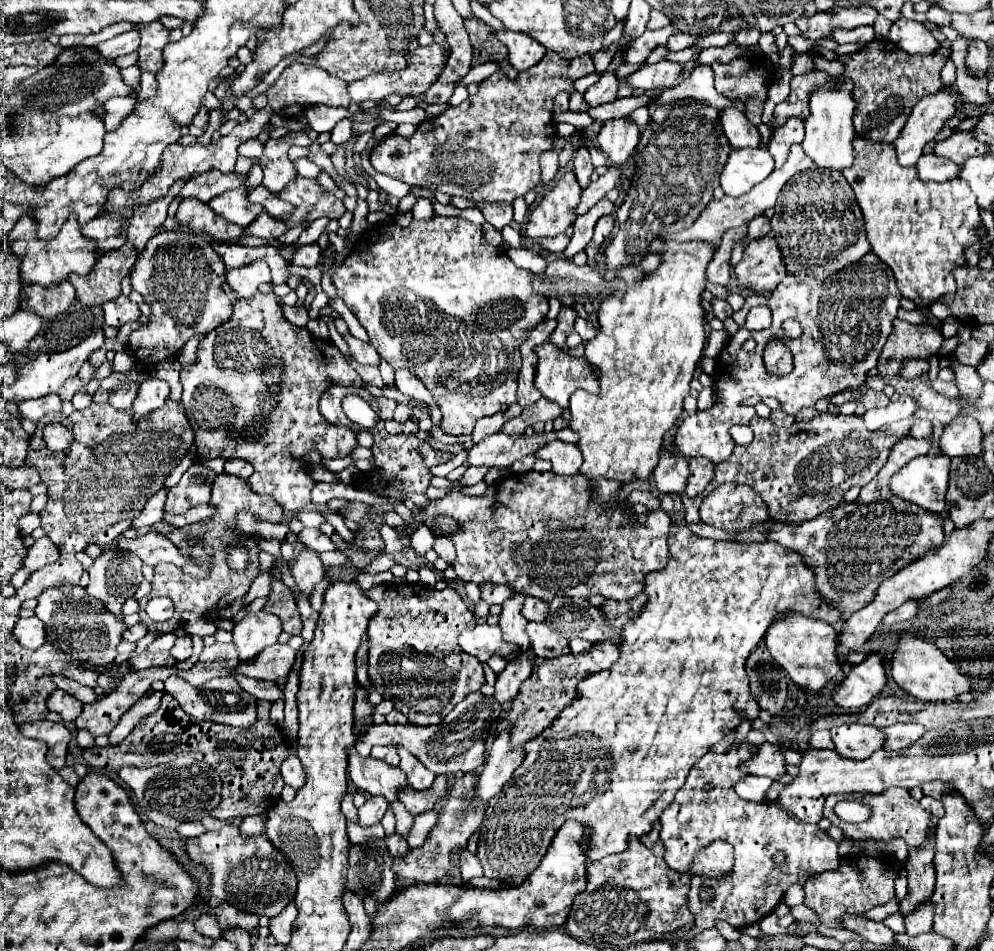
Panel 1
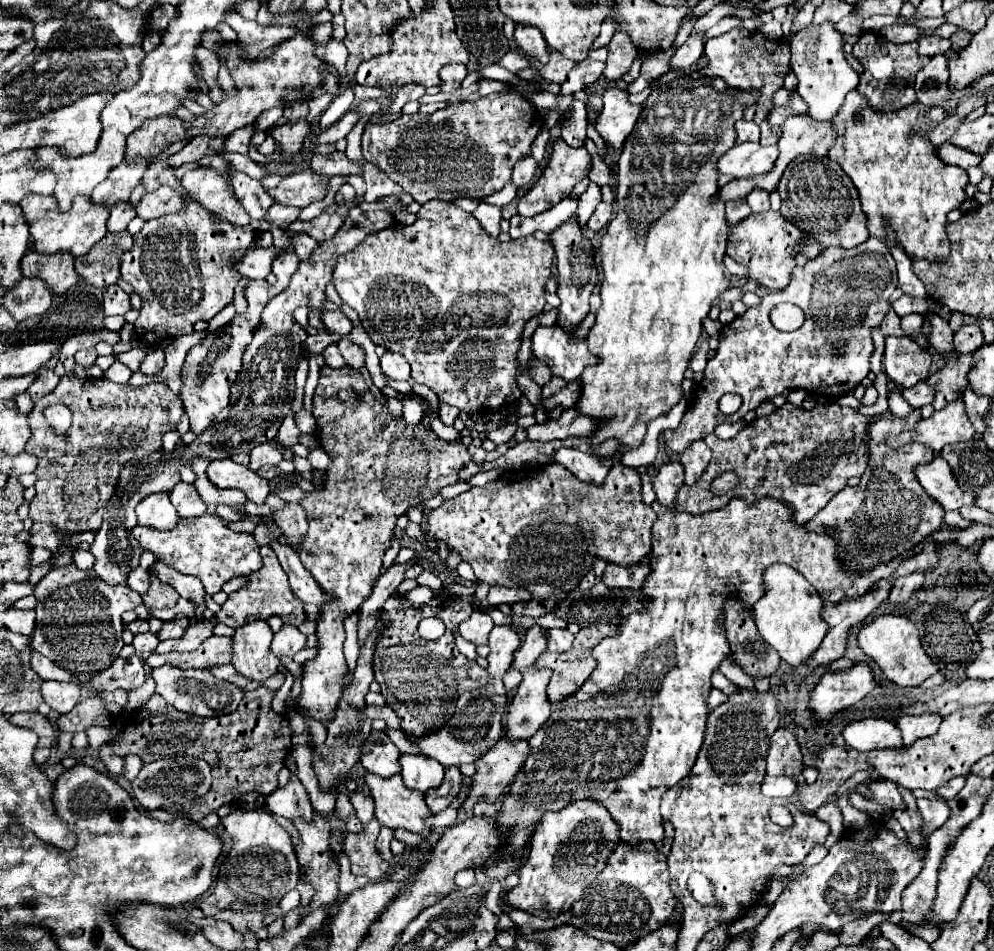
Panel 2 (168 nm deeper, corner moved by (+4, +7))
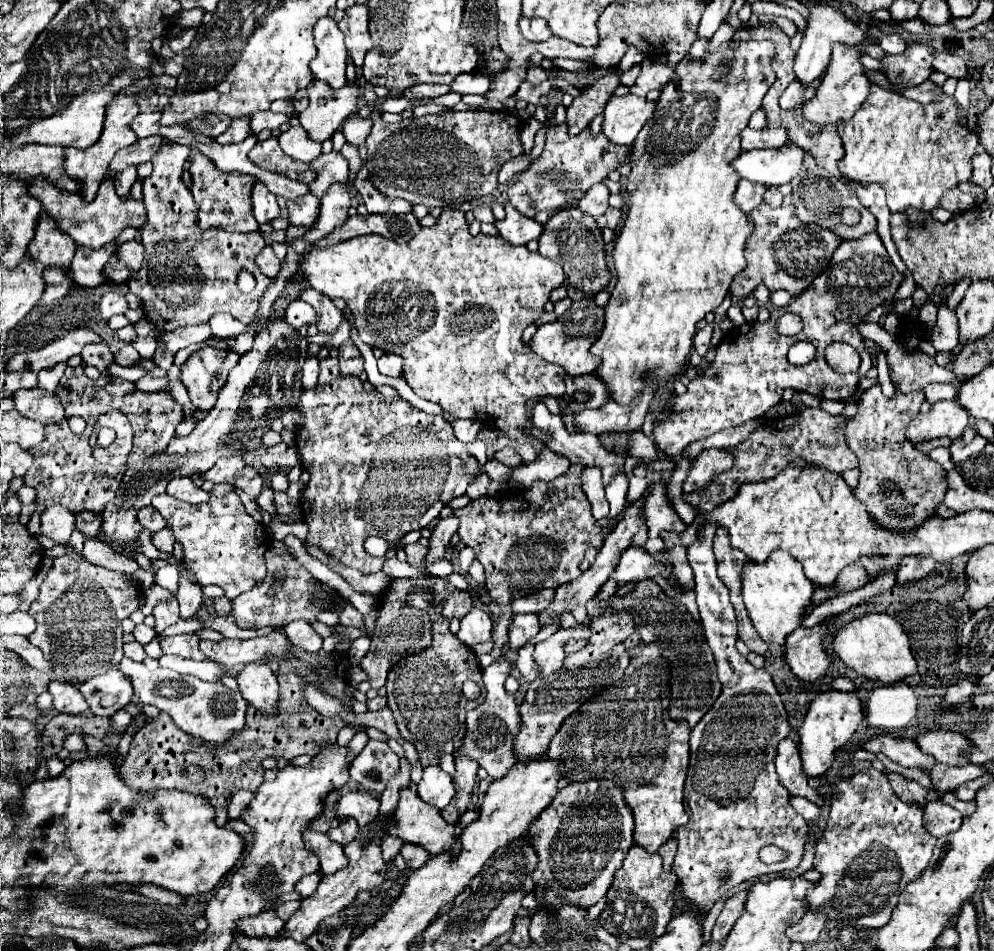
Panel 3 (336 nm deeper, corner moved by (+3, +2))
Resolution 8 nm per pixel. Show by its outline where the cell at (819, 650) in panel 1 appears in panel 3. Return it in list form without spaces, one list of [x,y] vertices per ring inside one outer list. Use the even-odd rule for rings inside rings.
[[[774,550],[764,564],[748,560],[742,568],[742,596],[746,610],[760,638],[768,644],[782,646],[786,642],[786,636],[802,626],[802,616],[806,612],[806,606],[810,604],[812,592],[814,584],[806,578],[802,564],[784,550]]]

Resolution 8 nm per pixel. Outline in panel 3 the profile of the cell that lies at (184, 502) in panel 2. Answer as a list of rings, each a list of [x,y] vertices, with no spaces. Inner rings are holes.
[[[178,476],[174,480],[170,480],[168,484],[168,490],[166,490],[170,496],[182,500],[182,502],[188,502],[188,504],[202,504],[206,500],[210,500],[210,492],[198,488],[192,478],[188,476]]]

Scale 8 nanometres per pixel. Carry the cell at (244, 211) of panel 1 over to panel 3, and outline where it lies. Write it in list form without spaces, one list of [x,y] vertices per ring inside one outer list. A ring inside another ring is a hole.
[[[260,182],[254,186],[252,206],[254,206],[254,218],[260,224],[262,222],[270,222],[270,220],[274,220],[280,214],[280,206],[276,202],[276,196]]]

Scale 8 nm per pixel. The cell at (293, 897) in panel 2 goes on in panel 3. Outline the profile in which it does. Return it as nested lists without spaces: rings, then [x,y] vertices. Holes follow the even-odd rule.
[[[322,872],[308,874],[308,876],[304,876],[304,878],[300,878],[300,880],[298,880],[298,884],[296,884],[296,890],[300,892],[300,896],[302,896],[302,898],[306,898],[308,894],[312,894],[312,892],[318,888],[320,880],[322,880]]]

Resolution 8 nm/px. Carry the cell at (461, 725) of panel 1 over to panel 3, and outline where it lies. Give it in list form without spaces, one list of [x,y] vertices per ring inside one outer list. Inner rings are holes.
[[[504,658],[500,662],[492,662],[488,668],[482,670],[483,684],[486,686],[488,694],[486,694],[484,702],[468,714],[468,718],[466,718],[468,720],[466,740],[464,740],[462,748],[454,754],[454,756],[458,756],[458,754],[466,752],[466,756],[476,760],[496,780],[502,778],[516,762],[514,738],[520,732],[520,724],[522,724],[516,698],[504,690],[504,680],[508,676],[510,676],[510,662]]]

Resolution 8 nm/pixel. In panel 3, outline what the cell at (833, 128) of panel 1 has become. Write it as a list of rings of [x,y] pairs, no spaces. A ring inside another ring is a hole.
[[[814,2],[812,6],[808,6],[808,12],[810,12],[808,28],[806,28],[806,34],[802,38],[802,46],[796,52],[796,60],[794,60],[794,72],[796,72],[798,80],[804,84],[810,84],[822,70],[828,68],[830,50],[832,50],[834,42],[854,44],[854,42],[866,38],[864,32],[858,28],[858,24],[854,24],[850,18],[846,18],[838,8],[834,8],[828,2]]]

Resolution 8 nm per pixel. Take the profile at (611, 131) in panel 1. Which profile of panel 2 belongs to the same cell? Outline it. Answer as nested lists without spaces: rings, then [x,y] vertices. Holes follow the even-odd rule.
[[[617,87],[605,89],[603,93],[603,109],[597,117],[595,129],[611,149],[623,147],[641,113],[641,105],[631,105],[627,95],[629,93],[625,89]]]

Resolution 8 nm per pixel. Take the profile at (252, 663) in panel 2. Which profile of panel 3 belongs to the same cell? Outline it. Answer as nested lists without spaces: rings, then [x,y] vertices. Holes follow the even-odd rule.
[[[248,664],[236,678],[242,698],[266,716],[278,714],[280,690],[274,672],[266,664]]]

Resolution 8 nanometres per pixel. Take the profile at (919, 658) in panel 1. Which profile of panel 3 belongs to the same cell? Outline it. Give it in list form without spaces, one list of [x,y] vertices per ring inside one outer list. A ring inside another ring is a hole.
[[[872,612],[838,628],[832,640],[832,652],[846,666],[854,668],[860,676],[866,676],[874,682],[894,684],[906,676],[916,674],[916,660],[910,650],[910,640],[900,622],[888,614]]]

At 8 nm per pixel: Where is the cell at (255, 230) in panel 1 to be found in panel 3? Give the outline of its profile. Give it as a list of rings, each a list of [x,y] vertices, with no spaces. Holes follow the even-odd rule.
[[[314,194],[300,196],[298,200],[288,202],[288,214],[290,214],[290,224],[296,226],[312,226],[318,218],[320,212],[320,198]]]

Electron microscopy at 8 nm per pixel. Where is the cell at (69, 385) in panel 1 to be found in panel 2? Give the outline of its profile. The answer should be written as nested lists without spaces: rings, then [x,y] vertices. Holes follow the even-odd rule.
[[[94,348],[80,350],[74,355],[75,362],[83,365],[85,369],[92,366],[98,357]]]

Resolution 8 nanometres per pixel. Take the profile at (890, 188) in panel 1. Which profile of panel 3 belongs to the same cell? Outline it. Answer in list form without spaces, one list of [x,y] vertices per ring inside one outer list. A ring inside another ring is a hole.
[[[872,84],[866,104],[862,104],[862,108],[858,108],[858,112],[850,120],[838,124],[838,132],[846,150],[844,158],[840,160],[840,172],[846,178],[864,184],[878,182],[886,190],[886,202],[892,212],[906,212],[910,206],[930,212],[932,208],[940,206],[940,198],[946,190],[962,180],[970,180],[970,160],[976,154],[978,146],[978,136],[972,132],[972,128],[962,126],[958,106],[954,112],[926,114],[926,108],[922,104],[904,98],[902,94],[886,92],[876,84]]]

